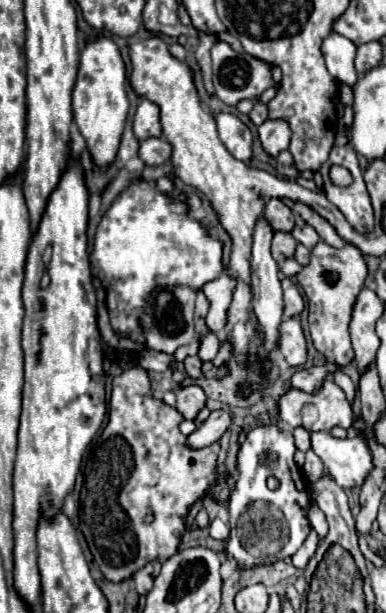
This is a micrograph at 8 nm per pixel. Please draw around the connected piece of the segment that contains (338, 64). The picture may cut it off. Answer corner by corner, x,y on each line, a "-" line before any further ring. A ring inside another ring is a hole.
331,32
321,44
321,52
325,56
329,74
333,78
337,78
339,82
353,86
357,80
357,72
353,68
353,58
355,58
357,46
349,38
345,38
337,32

